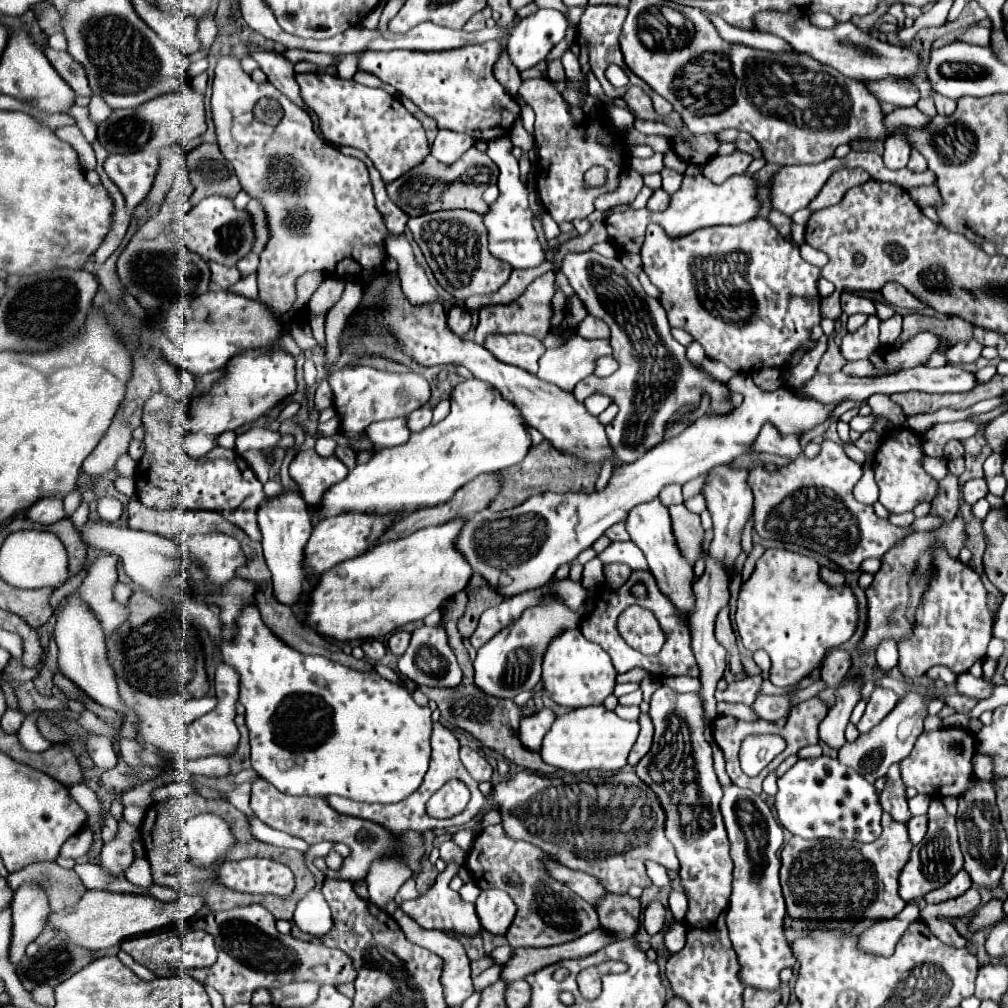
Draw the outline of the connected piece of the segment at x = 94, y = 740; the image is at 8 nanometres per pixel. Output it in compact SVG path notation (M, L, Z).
M89 734L87 752L99 768L113 768L117 764L117 754L113 750L113 742L107 736Z

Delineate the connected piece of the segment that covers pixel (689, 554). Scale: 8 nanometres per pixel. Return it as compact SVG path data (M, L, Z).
M671 504L669 514L673 520L673 534L677 538L677 546L681 546L681 554L685 554L687 562L695 566L701 556L703 542L703 526L699 514L693 514L685 508L685 504Z

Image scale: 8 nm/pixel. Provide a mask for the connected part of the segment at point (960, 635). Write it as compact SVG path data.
M943 548L935 550L935 560L937 576L931 580L915 612L917 626L911 638L899 644L899 668L905 676L921 676L935 664L949 666L955 674L963 674L987 652L991 640L993 616L987 608L987 590L981 576L971 566L953 560Z

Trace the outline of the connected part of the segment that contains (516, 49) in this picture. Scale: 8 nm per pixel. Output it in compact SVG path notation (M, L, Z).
M539 8L535 14L523 18L511 32L509 38L509 56L513 60L513 64L519 70L527 70L531 66L535 66L537 62L545 60L547 54L553 50L553 46L557 46L557 42L561 42L565 38L565 30L567 30L567 20L561 12L557 10L547 10L547 8Z

